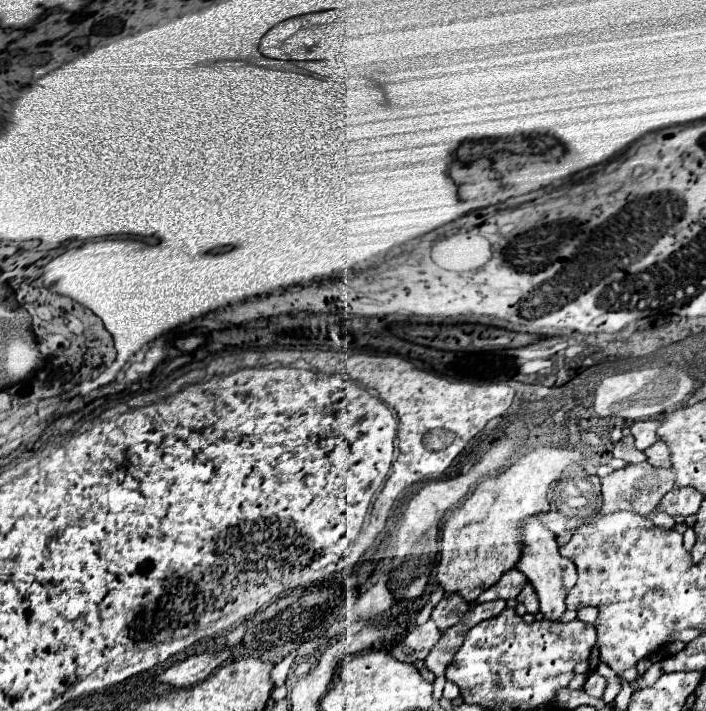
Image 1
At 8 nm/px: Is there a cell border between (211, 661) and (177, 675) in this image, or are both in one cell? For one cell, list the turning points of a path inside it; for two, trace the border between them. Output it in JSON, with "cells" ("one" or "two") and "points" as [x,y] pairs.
{"cells":"one","points":[[179,675]]}

